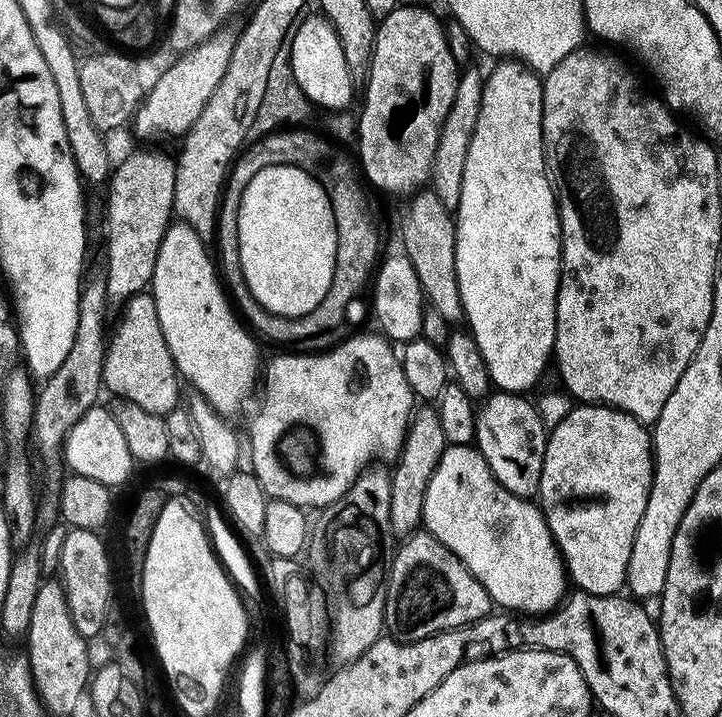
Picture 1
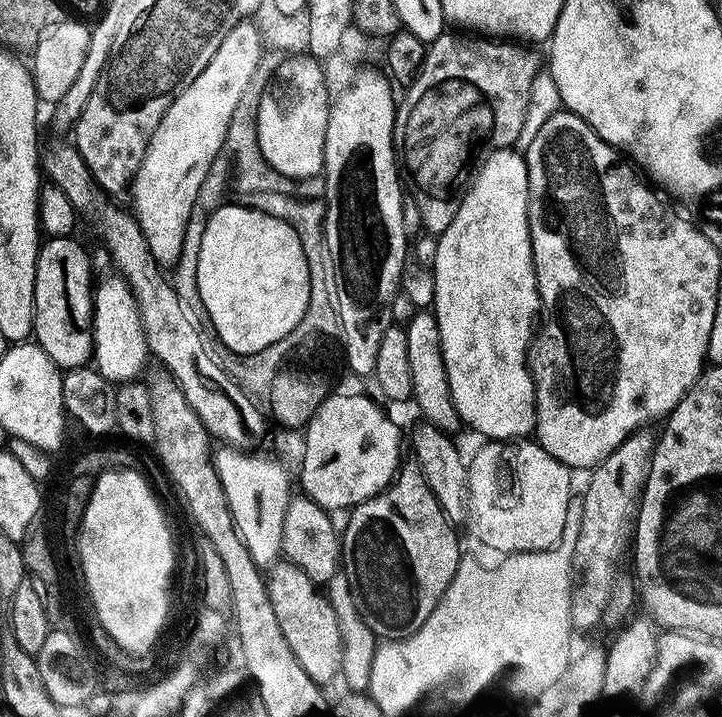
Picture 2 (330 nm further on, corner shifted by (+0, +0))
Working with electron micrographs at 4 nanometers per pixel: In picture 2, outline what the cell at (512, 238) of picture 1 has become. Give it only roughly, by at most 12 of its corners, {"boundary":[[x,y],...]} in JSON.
{"boundary":[[489,151],[437,239],[461,421],[536,426],[528,162]]}

